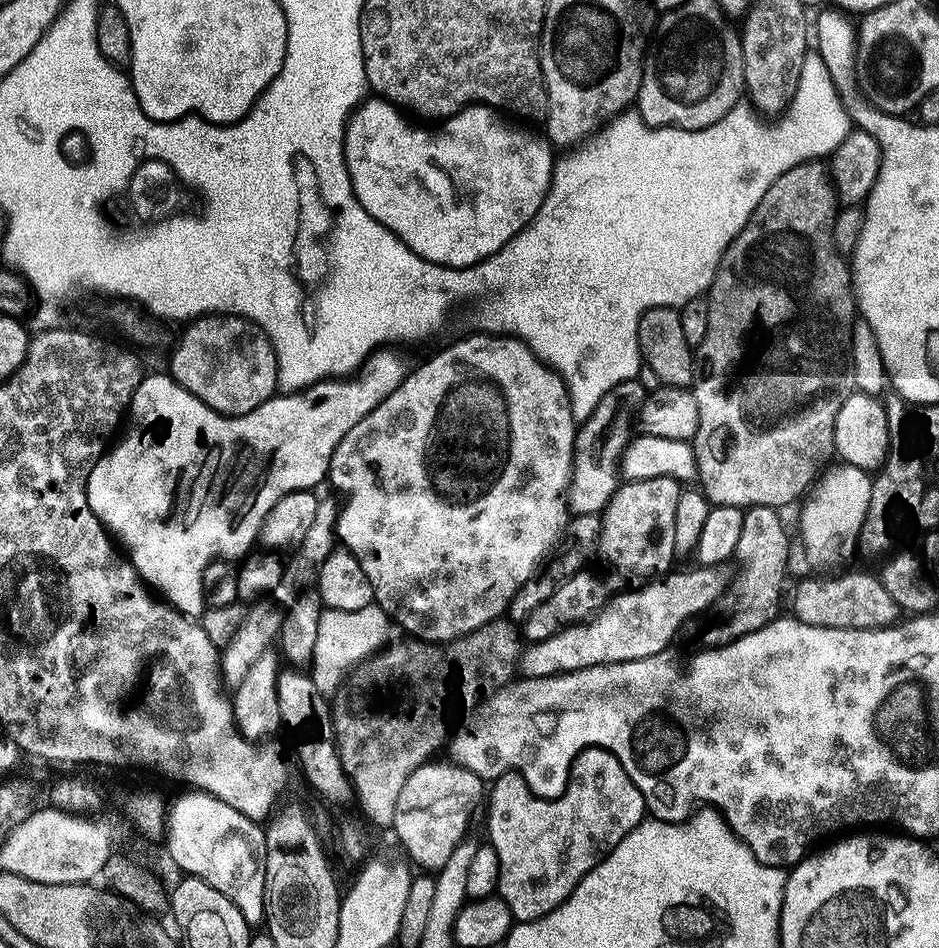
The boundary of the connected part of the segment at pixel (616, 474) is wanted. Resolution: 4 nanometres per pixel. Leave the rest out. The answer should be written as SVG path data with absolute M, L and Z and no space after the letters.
M617 398L603 400L576 433L576 467L567 501L572 516L595 516L603 513L614 494L622 487L624 450L632 443L634 432L628 429L628 412Z

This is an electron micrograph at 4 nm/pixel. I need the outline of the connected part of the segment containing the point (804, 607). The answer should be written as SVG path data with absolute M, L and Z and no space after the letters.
M848 572L845 576L819 576L813 574L799 581L800 612L803 624L822 626L830 630L878 630L899 624L902 613L894 602L890 590L881 582L879 575L868 572Z

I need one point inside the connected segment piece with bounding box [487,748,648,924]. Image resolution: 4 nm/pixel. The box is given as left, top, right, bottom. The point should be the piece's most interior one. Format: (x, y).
(547, 848)

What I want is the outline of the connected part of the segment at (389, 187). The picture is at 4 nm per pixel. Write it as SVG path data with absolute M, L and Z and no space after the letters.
M379 98L365 99L364 103L352 113L344 139L344 157L346 166L350 170L350 178L358 202L362 202L362 206L366 210L366 214L370 214L370 218L374 218L382 226L386 226L402 243L410 246L410 250L414 250L414 254L418 254L426 262L440 264L443 268L473 268L476 264L489 260L491 256L501 252L534 219L538 210L542 210L548 192L552 188L553 145L547 139L539 140L538 137L531 136L530 133L523 132L520 128L515 128L515 126L520 126L513 123L511 119L505 118L497 109L487 106L465 108L457 116L443 121L437 127L440 128L437 132L427 132L424 128L415 128L414 125L408 124L408 120L409 117L400 109Z

